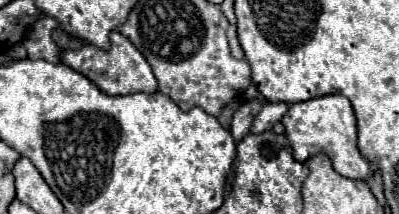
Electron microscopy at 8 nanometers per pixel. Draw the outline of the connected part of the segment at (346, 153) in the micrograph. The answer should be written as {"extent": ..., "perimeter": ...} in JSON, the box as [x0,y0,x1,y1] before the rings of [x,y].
{"extent":[282,94,370,180],"perimeter":[[[328,94],[292,104],[286,116],[282,118],[282,124],[286,126],[286,136],[294,150],[294,160],[306,162],[316,154],[326,154],[332,160],[332,168],[340,176],[350,180],[368,180],[370,162],[360,154],[356,146],[356,116],[350,106],[350,100],[342,94]]]}

